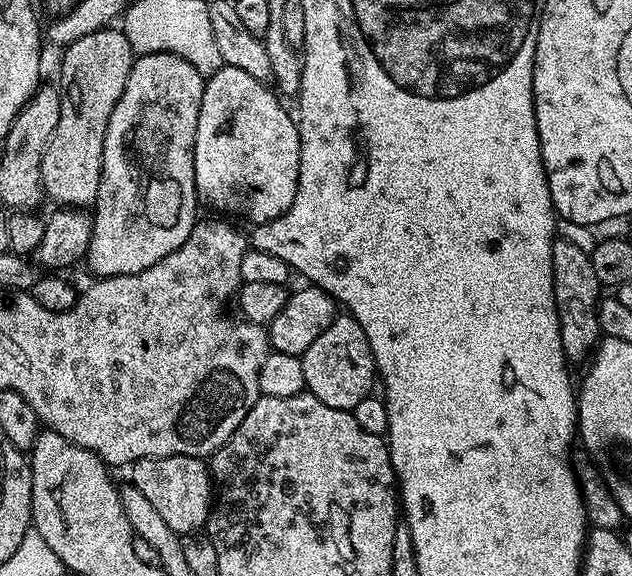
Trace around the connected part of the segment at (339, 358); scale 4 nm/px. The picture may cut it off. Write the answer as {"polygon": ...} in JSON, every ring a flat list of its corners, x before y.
{"polygon":[[348,313,338,314,337,318,315,337,311,349,301,356,305,391,319,397,323,405,331,405,331,409,352,411,359,401,363,401,375,387,375,364,367,333]]}

